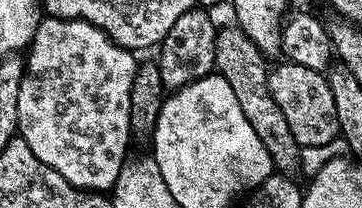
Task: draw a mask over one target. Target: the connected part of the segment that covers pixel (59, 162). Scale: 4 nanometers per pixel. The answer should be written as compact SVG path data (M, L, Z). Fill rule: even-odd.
M41 17L32 45L26 51L22 88L18 88L18 137L30 144L30 152L46 168L54 168L58 176L66 176L78 189L111 191L129 157L130 88L134 88L137 65L137 55L119 46L102 28L81 18Z

